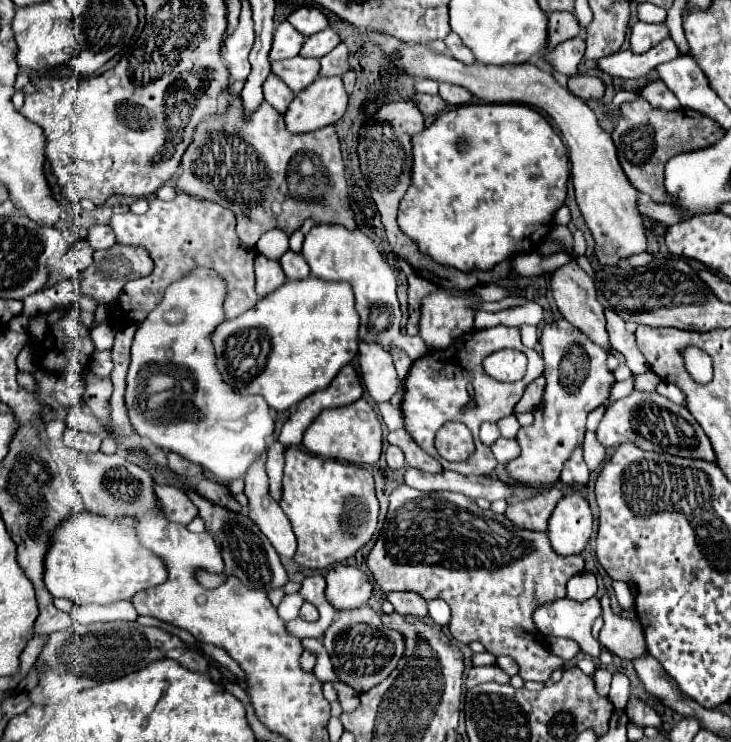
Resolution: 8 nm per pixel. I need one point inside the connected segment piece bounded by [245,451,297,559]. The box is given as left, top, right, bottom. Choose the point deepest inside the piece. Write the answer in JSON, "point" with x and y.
{"point":[263,509]}

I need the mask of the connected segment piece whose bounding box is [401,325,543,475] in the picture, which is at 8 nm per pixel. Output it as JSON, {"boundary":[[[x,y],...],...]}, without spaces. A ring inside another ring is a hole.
{"boundary":[[[497,325],[497,327],[489,327],[489,329],[471,329],[471,331],[463,333],[461,337],[457,337],[447,349],[429,351],[423,357],[413,361],[411,371],[409,371],[407,379],[403,381],[405,397],[403,397],[403,403],[401,403],[401,413],[403,413],[403,419],[405,419],[405,429],[423,451],[427,451],[433,459],[437,459],[443,465],[443,469],[455,471],[455,473],[461,473],[461,475],[489,475],[499,463],[493,457],[491,449],[485,447],[479,439],[481,423],[485,423],[485,421],[497,423],[499,419],[511,415],[513,407],[523,397],[525,387],[541,375],[543,375],[543,359],[537,351],[527,349],[519,341],[519,329],[517,327]],[[503,347],[519,349],[527,355],[527,371],[523,379],[517,381],[517,383],[501,383],[501,381],[495,381],[495,379],[487,379],[487,373],[483,369],[483,359],[489,357],[491,353],[503,349]],[[425,369],[439,369],[439,371],[435,371],[425,383]],[[449,421],[465,423],[469,427],[469,431],[473,433],[475,453],[467,461],[451,463],[451,461],[443,459],[435,451],[435,445],[433,445],[435,435],[425,435],[425,425],[427,425],[427,431],[435,433],[435,431],[439,431],[439,427],[443,427]]]}

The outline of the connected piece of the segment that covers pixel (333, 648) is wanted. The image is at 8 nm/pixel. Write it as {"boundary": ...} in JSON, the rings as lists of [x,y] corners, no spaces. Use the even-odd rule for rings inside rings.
{"boundary":[[[369,605],[351,611],[339,611],[331,627],[325,631],[323,643],[339,679],[357,693],[363,693],[383,681],[397,667],[397,661],[405,651],[405,637],[399,631],[385,627],[379,613]]]}

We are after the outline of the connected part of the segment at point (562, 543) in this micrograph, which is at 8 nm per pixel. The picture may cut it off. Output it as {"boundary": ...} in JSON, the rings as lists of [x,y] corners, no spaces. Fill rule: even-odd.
{"boundary":[[[579,493],[563,497],[551,519],[549,519],[549,539],[553,551],[559,555],[581,553],[593,531],[591,507]]]}

